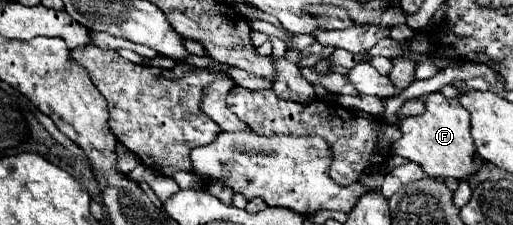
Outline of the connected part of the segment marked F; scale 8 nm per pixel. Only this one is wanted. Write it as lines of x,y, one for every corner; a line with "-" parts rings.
440,92
426,94
426,110
420,116
400,120
402,138
394,142
394,154
418,162
426,176
452,176
466,178
474,172
472,158
476,154
474,140
470,136
470,114
460,106
458,98
446,98

